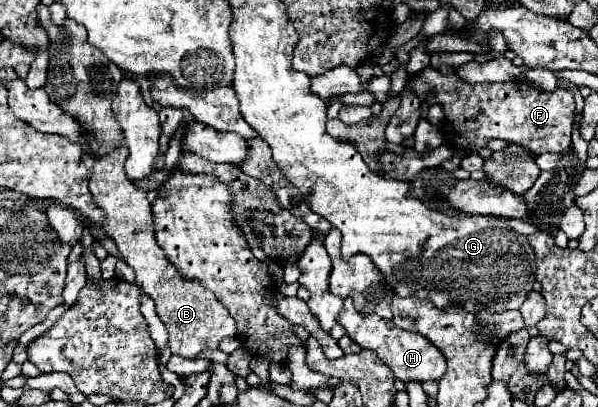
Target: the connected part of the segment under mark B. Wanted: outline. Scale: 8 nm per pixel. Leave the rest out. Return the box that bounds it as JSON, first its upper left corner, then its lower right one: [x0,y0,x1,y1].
[89,146,237,356]

